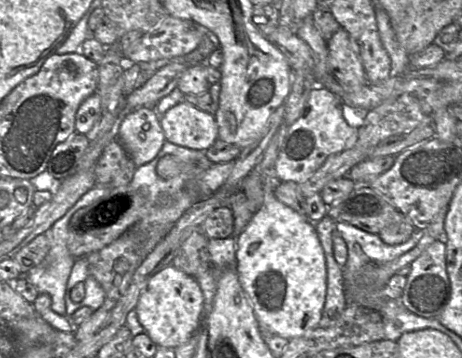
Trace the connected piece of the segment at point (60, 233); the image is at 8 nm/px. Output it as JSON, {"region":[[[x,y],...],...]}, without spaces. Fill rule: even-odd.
{"region":[[[95,186],[87,191],[59,220],[57,220],[44,234],[49,241],[49,251],[45,259],[36,267],[30,269],[22,277],[33,285],[39,294],[45,293],[51,297],[50,308],[59,315],[66,315],[65,291],[75,258],[67,248],[68,229],[72,216],[80,209],[87,207],[99,200],[106,199],[111,186]]]}

